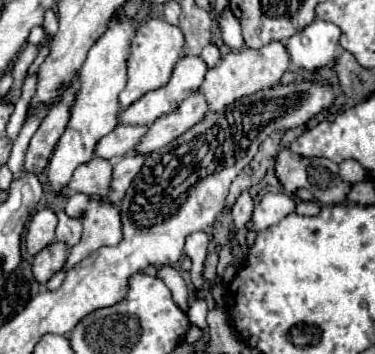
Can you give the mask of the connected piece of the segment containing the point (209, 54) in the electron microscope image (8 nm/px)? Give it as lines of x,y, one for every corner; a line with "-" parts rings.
208,44
204,50
202,50
202,54
200,54
202,58
204,58
204,62
208,64
208,68
212,68
218,60
220,60
220,52
218,52
218,46
216,44

